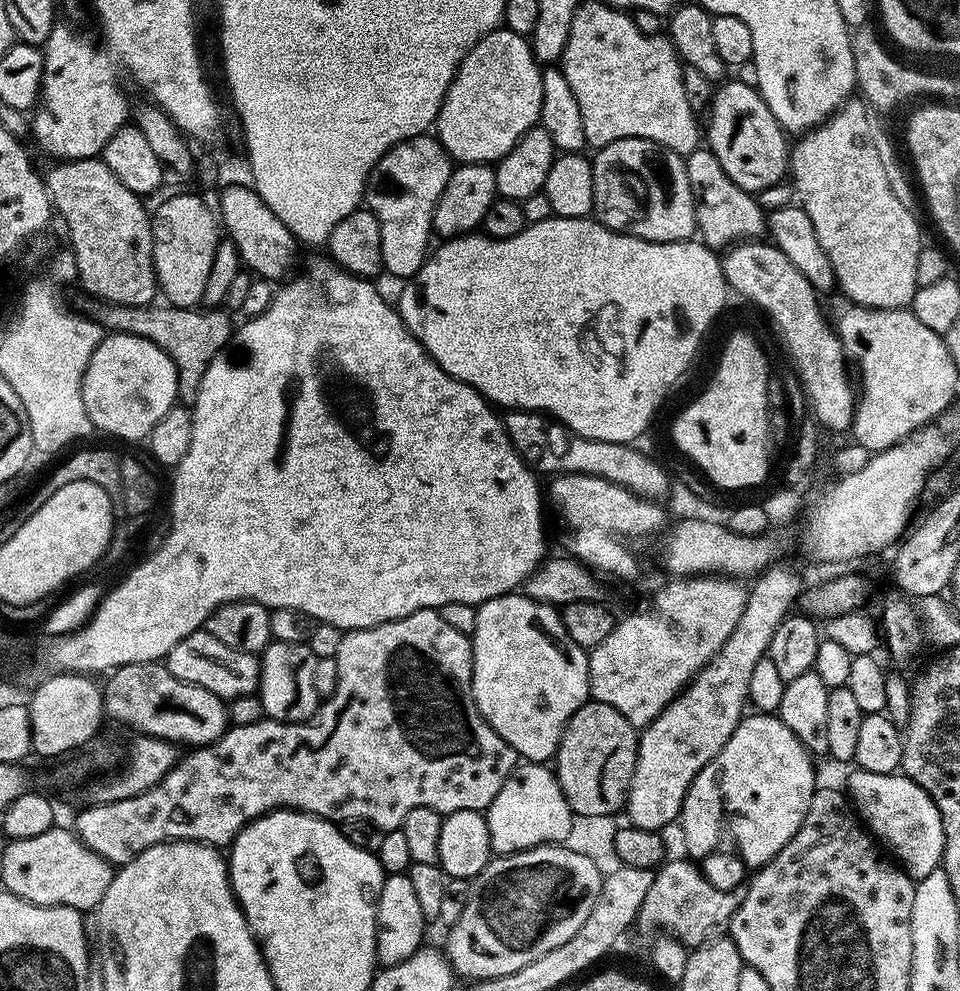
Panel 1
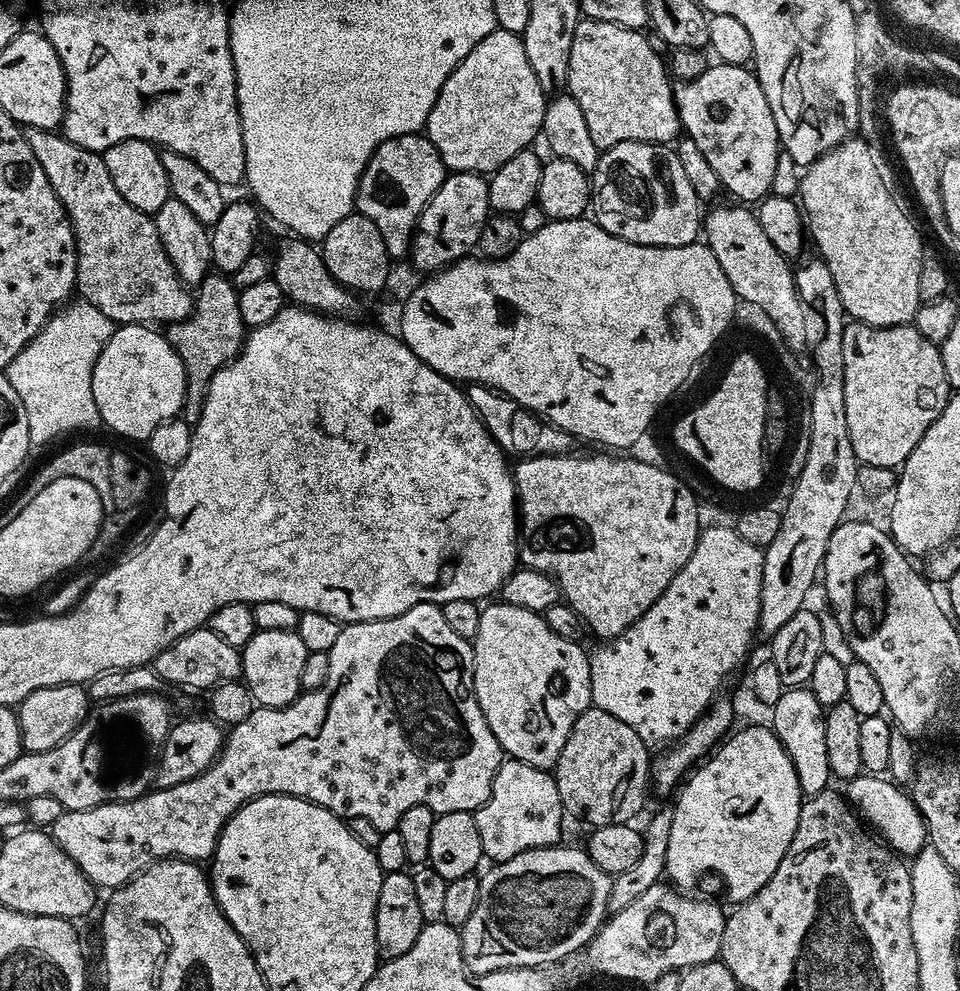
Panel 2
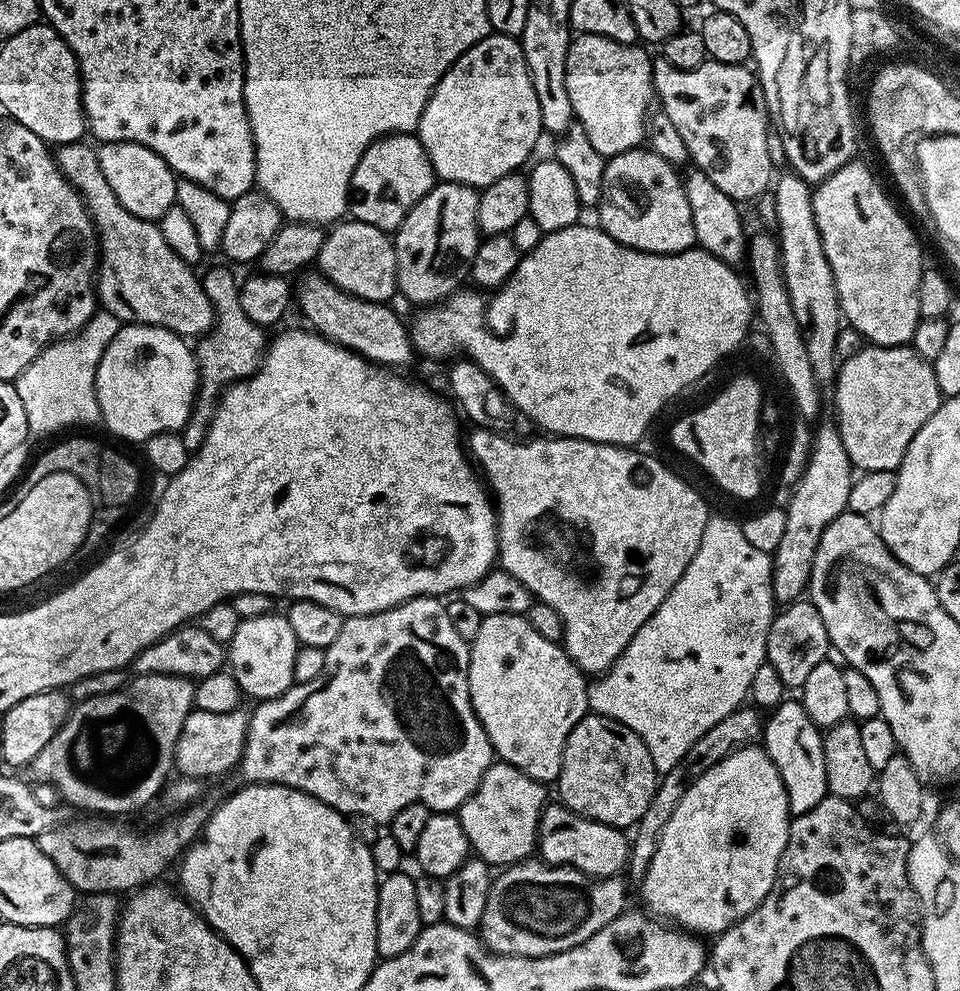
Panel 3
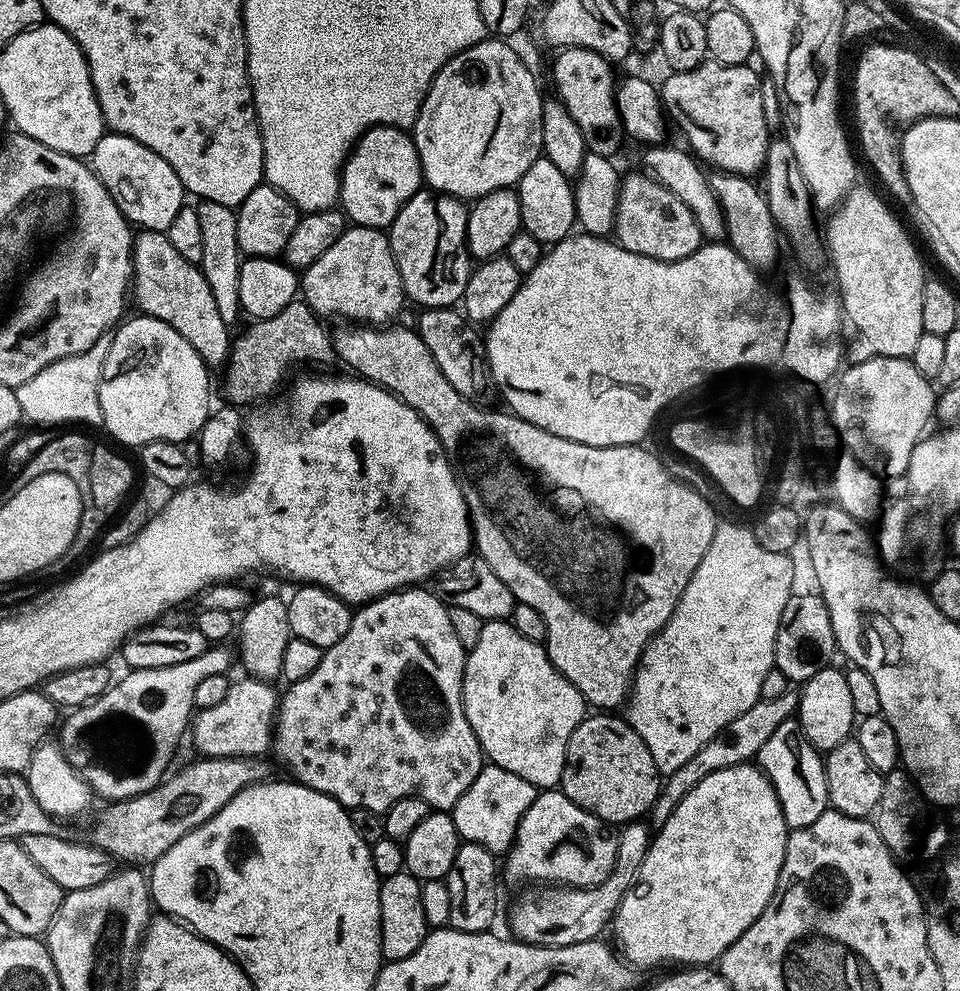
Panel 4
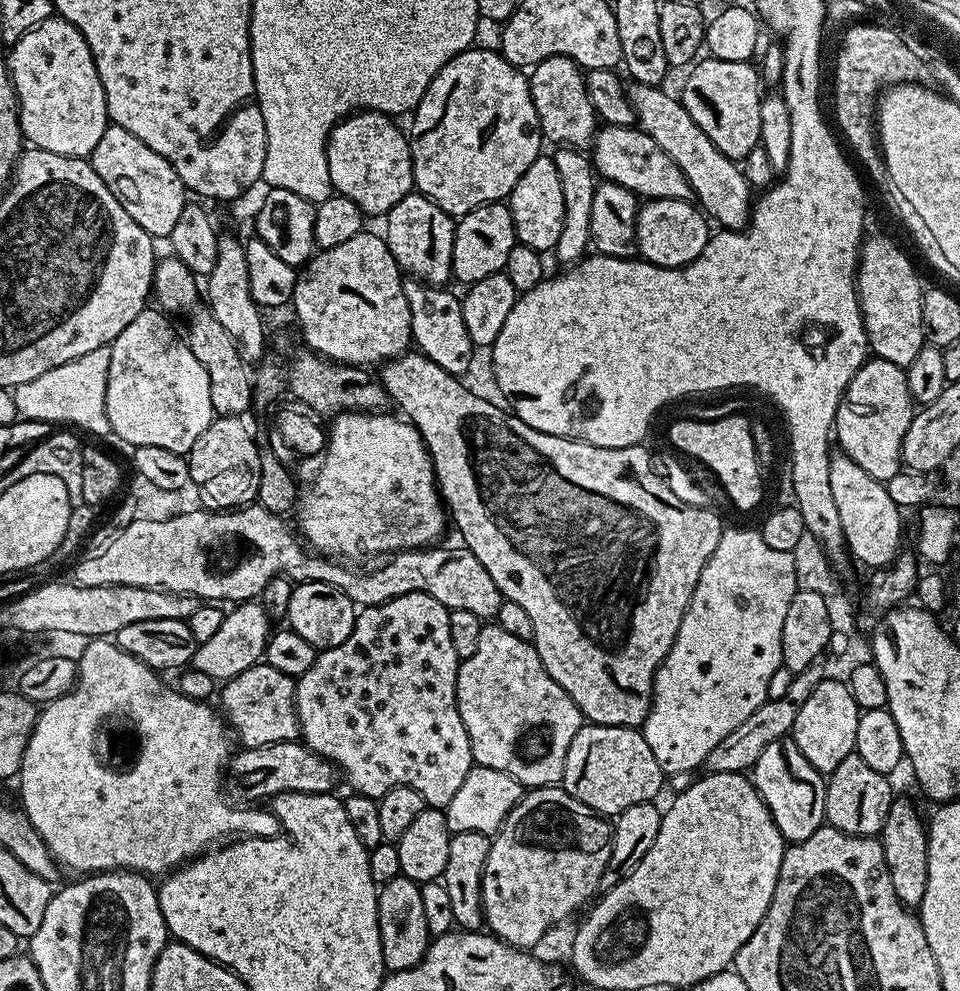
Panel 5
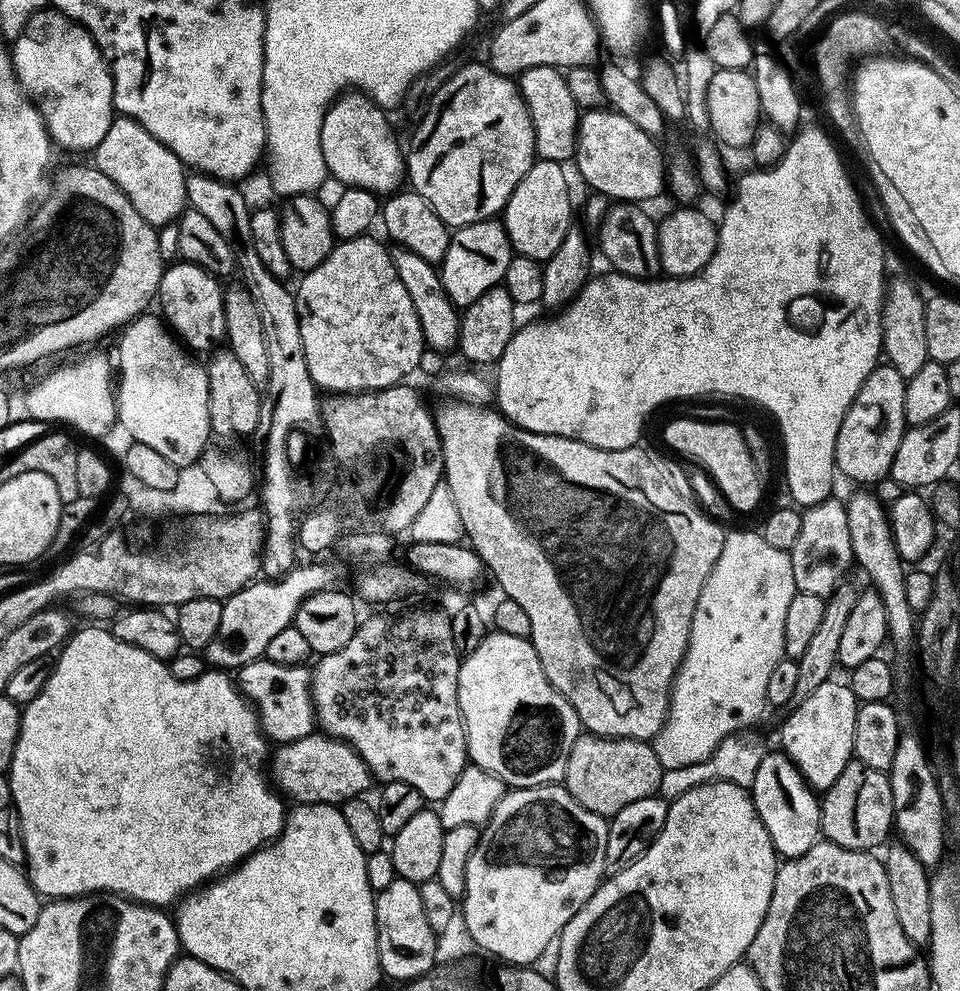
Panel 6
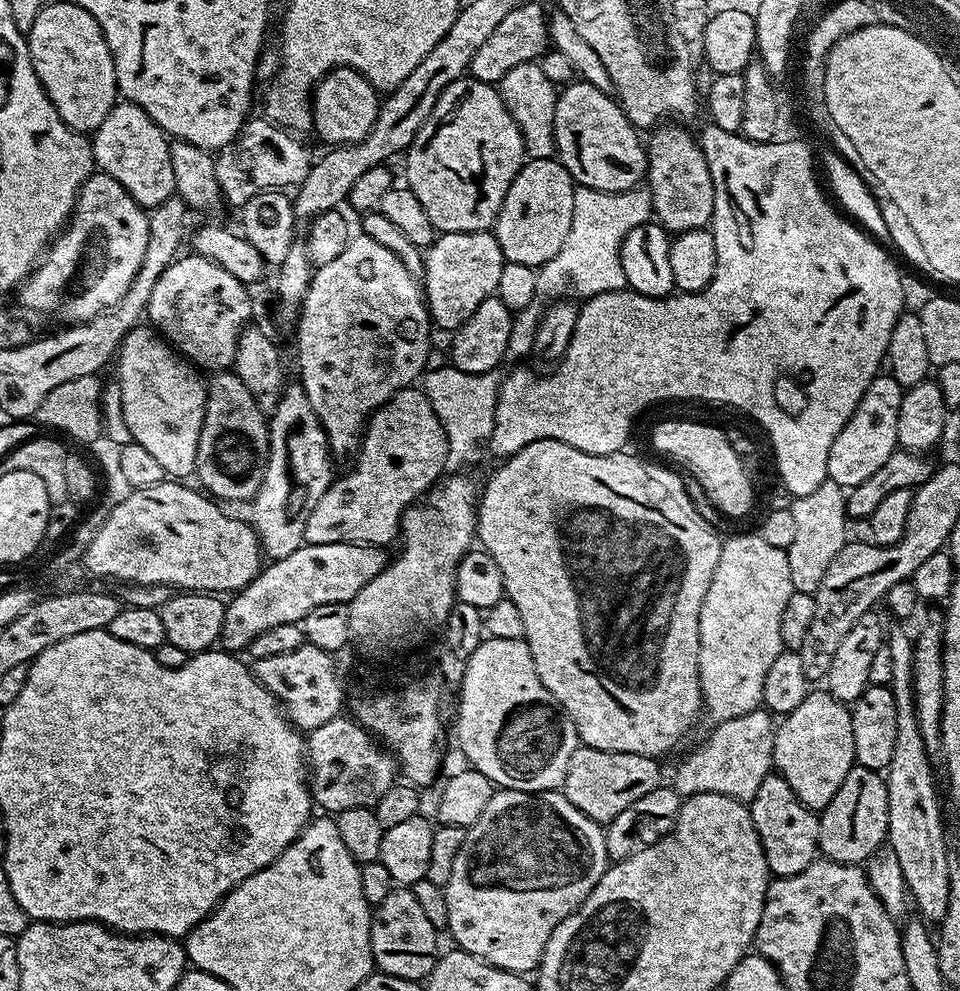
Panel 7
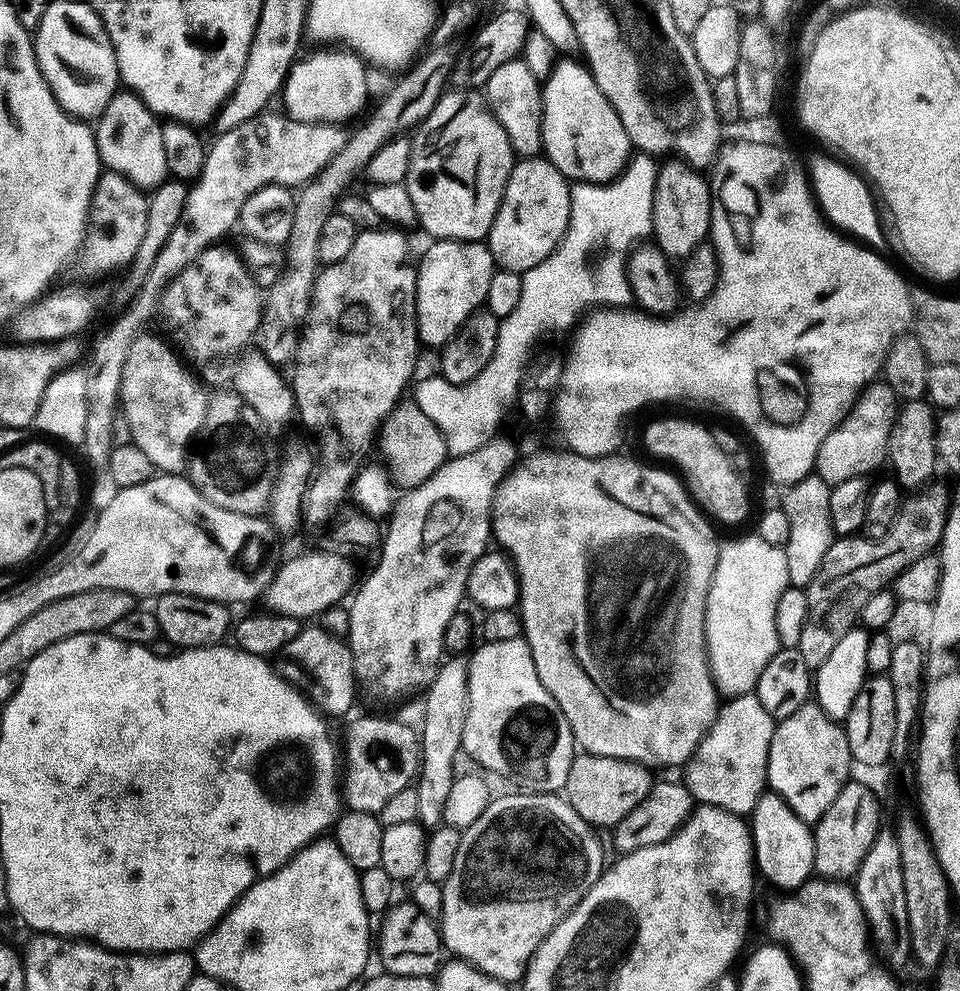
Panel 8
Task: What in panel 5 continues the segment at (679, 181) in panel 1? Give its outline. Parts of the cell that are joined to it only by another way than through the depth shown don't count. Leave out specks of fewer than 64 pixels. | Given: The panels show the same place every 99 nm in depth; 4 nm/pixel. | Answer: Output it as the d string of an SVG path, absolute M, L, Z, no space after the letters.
M663 196L657 200L645 199L636 214L636 247L639 255L659 268L685 268L702 254L710 235L708 224L709 217L692 200L676 200L672 196Z

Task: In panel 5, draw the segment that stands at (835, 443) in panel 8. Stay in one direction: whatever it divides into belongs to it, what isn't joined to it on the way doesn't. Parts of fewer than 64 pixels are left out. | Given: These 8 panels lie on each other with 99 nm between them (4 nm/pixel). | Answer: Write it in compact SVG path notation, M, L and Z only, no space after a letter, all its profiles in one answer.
M869 358L857 370L854 378L850 378L844 397L840 400L834 425L835 443L839 451L866 470L871 478L887 482L902 471L902 438L913 415L914 401L907 371L894 362Z

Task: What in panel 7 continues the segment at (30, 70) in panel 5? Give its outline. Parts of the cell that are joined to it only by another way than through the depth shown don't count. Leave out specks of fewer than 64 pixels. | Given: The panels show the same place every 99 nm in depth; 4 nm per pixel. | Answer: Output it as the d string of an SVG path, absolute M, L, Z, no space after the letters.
M50 2L34 18L34 26L26 34L28 41L28 53L32 59L34 70L40 79L40 85L44 87L44 93L50 98L54 110L74 131L81 134L95 133L102 122L106 122L106 114L118 103L118 89L116 87L116 71L110 50L106 46L106 38L98 26L98 22L86 10L74 6L70 2L56 4Z

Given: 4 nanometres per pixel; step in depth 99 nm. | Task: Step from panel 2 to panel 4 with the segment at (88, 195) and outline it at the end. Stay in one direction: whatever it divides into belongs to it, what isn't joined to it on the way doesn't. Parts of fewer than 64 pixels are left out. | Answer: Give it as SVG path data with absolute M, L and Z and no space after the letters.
M144 230L133 239L130 296L134 304L136 300L137 306L140 307L137 309L143 315L158 318L162 322L166 322L166 326L174 326L174 330L178 330L178 334L182 334L182 338L186 338L186 342L190 342L190 346L194 346L194 350L209 369L220 370L225 367L228 351L232 348L233 342L233 337L228 336L230 325L222 322L222 314L218 314L218 305L214 303L214 294L210 294L210 286L199 267L186 262L186 258L182 258L182 254L178 254L178 250L174 250L174 246L170 246L170 238L165 233Z

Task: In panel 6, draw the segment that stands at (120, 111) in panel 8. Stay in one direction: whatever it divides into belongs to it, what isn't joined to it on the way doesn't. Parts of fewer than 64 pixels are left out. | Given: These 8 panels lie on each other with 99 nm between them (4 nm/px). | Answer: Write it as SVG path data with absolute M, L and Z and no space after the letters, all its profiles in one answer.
M117 115L112 121L110 130L106 130L106 138L94 150L94 167L110 182L114 182L130 198L134 210L146 218L153 226L173 223L186 208L186 182L188 176L181 160L150 130L134 122L129 116Z

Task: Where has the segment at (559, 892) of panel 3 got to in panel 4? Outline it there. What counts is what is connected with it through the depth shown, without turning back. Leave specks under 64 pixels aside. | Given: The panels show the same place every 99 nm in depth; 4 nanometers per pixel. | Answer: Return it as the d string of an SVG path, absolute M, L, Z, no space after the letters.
M633 822L623 825L619 829L620 849L616 855L614 870L610 874L610 878L606 878L606 882L602 882L593 888L570 888L567 886L525 887L528 889L513 902L512 909L508 912L508 924L512 927L511 935L523 943L534 944L542 948L561 948L562 946L597 939L601 935L600 931L603 928L605 931L611 925L612 916L618 910L626 890L630 890L630 886L638 878L638 870L646 858L648 846L651 844L654 835L653 829L647 823L645 824L644 822Z

